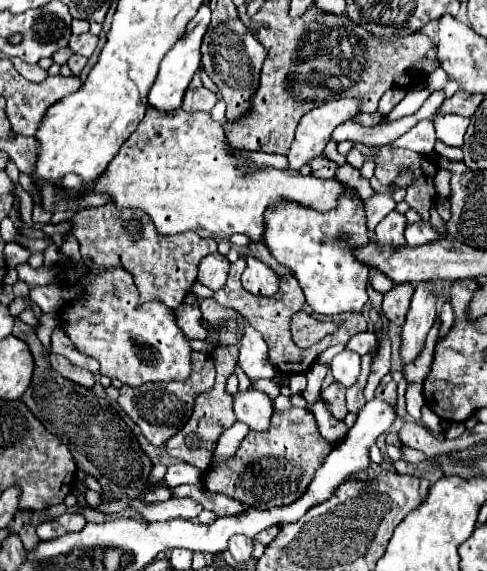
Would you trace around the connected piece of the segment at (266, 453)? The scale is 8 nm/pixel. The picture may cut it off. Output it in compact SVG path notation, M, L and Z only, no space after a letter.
M293 406L289 410L275 410L267 432L251 430L239 444L235 456L205 470L203 486L209 492L227 494L257 510L287 506L309 488L315 470L333 448L335 446L319 434L315 416L309 410Z

